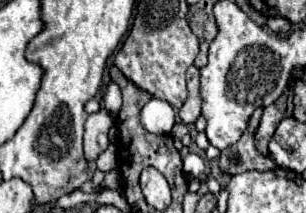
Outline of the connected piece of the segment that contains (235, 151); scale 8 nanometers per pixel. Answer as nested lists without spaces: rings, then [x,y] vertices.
[[[256,108],[250,122],[248,122],[248,130],[242,134],[242,138],[228,146],[226,150],[220,152],[220,168],[226,174],[240,174],[246,170],[274,170],[276,164],[272,158],[262,156],[256,150],[256,142],[254,142],[254,132],[260,124],[260,116],[262,116],[262,108]]]

